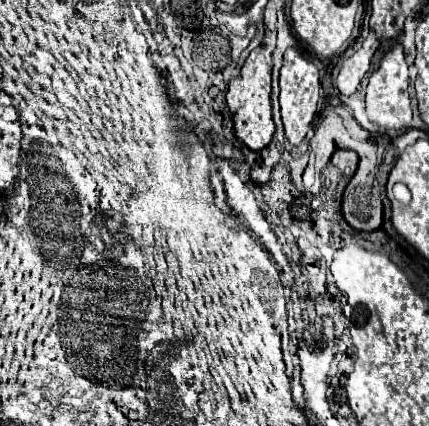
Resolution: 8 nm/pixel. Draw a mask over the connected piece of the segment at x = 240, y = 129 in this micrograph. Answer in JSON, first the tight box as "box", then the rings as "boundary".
{"box":[226,33,276,151],"boundary":[[[268,33],[264,37],[264,41],[254,51],[250,51],[240,75],[228,83],[226,103],[228,103],[232,119],[234,119],[234,133],[252,151],[260,151],[266,145],[270,145],[272,135],[274,135],[272,105],[270,105],[270,71],[272,71],[274,41],[276,41],[274,33]]]}

